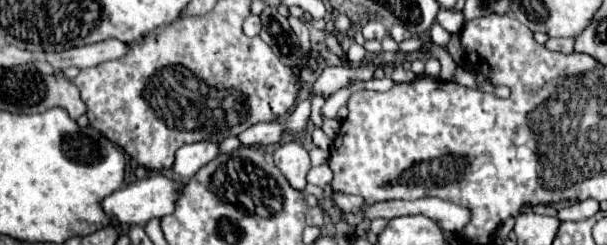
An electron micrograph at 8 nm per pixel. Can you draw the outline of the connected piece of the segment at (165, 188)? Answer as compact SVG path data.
M149 175L145 179L137 179L131 185L125 185L121 189L117 189L115 193L107 195L101 201L101 207L109 217L117 219L119 223L139 223L141 227L145 227L147 219L153 219L153 217L161 219L163 215L169 215L175 209L179 183L181 181L173 181L163 175Z

